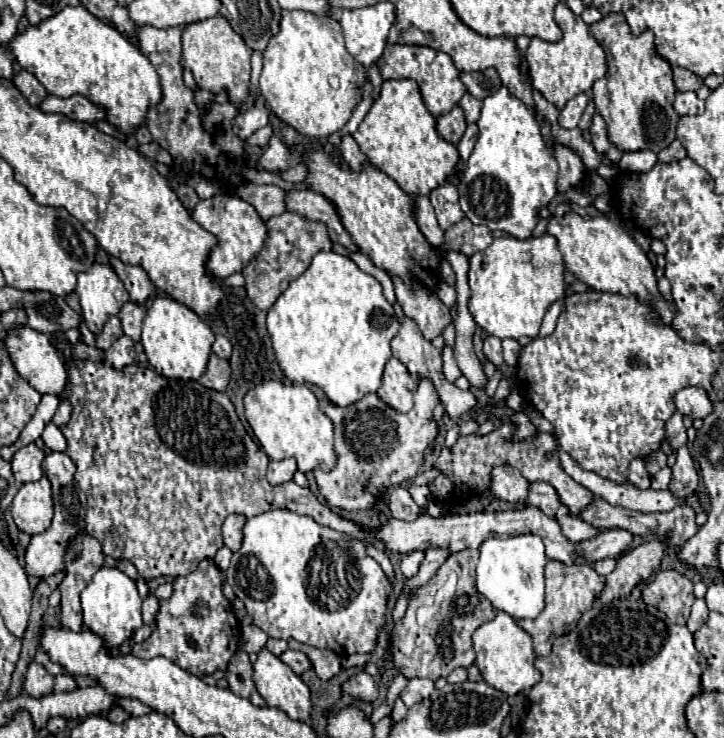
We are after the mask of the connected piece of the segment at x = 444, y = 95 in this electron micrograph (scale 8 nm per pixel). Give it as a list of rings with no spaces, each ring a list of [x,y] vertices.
[[[388,44],[382,58],[376,62],[382,76],[386,80],[400,80],[400,78],[412,78],[418,82],[424,104],[430,110],[430,114],[440,116],[444,112],[450,112],[452,106],[458,104],[462,94],[466,92],[464,84],[460,82],[460,70],[454,66],[452,58],[444,52],[438,52],[428,46],[402,46],[402,44]]]

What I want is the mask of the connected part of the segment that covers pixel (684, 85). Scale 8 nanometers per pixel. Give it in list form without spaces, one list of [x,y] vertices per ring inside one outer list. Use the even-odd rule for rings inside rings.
[[[674,68],[674,84],[678,90],[698,90],[704,80],[686,68]]]

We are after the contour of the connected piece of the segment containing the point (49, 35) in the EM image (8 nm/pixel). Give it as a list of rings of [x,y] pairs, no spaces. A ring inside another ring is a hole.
[[[82,4],[66,6],[38,26],[16,32],[4,46],[24,70],[40,80],[48,94],[68,98],[78,92],[88,96],[108,112],[108,122],[126,136],[132,136],[132,128],[144,124],[148,108],[160,102],[162,92],[158,74],[148,58],[112,26],[90,14]]]

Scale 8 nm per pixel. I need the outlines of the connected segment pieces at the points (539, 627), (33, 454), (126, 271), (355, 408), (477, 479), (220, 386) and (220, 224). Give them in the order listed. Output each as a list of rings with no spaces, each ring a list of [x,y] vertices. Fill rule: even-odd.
[[[548,560],[546,564],[546,608],[538,618],[521,619],[517,623],[526,630],[534,640],[534,652],[536,656],[548,656],[552,650],[552,638],[562,636],[564,632],[570,632],[576,628],[580,616],[592,608],[596,594],[604,588],[604,578],[596,574],[596,570],[588,564],[560,564],[556,560]]]
[[[34,442],[20,448],[12,458],[12,472],[14,472],[16,484],[22,486],[26,482],[40,480],[44,476],[42,460],[44,460],[44,452]]]
[[[110,258],[110,264],[116,268],[116,274],[120,276],[124,288],[128,290],[130,300],[138,306],[144,306],[152,294],[152,282],[148,274],[140,266],[130,266],[116,258]]]
[[[422,380],[414,394],[414,406],[402,414],[384,404],[378,394],[368,394],[356,404],[336,406],[326,398],[320,398],[320,410],[334,424],[334,452],[336,466],[330,472],[314,470],[318,490],[330,506],[344,510],[372,508],[382,488],[402,484],[416,476],[424,464],[424,454],[438,436],[438,422],[434,420],[434,406],[438,404],[438,392],[430,380]]]
[[[504,422],[486,436],[468,434],[468,436],[460,436],[458,442],[454,444],[454,448],[444,446],[434,462],[434,468],[440,474],[432,482],[428,482],[432,500],[436,500],[440,504],[448,504],[448,502],[452,502],[452,490],[458,490],[460,494],[468,494],[468,492],[482,494],[490,488],[492,468],[508,464],[508,466],[518,468],[524,474],[524,478],[530,482],[552,484],[560,496],[560,502],[564,506],[568,506],[570,512],[582,512],[588,504],[594,502],[594,494],[588,488],[584,488],[582,484],[578,484],[576,480],[572,480],[560,466],[556,436],[552,436],[548,432],[538,432],[534,438],[514,440],[514,430],[516,430],[516,426],[512,422]]]
[[[212,354],[208,360],[208,366],[206,366],[206,372],[198,378],[198,382],[204,384],[206,388],[212,388],[212,390],[224,390],[230,382],[228,360],[222,360],[216,354]]]
[[[220,193],[200,200],[200,204],[192,210],[192,218],[218,238],[218,246],[210,252],[208,258],[208,272],[216,278],[228,278],[230,274],[240,272],[262,250],[268,236],[266,224],[254,206],[234,194]]]

